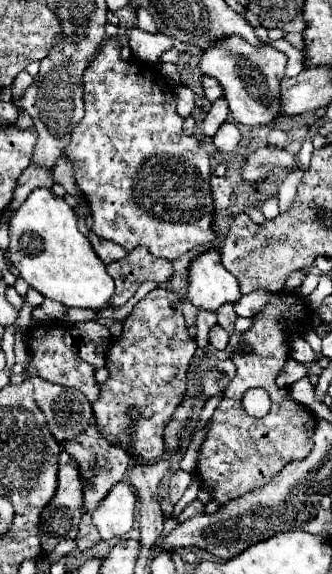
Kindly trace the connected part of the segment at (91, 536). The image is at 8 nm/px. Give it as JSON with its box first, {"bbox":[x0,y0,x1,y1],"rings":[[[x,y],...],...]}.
{"bbox":[62,420,130,550],"rings":[[[96,420],[88,424],[88,430],[84,430],[84,434],[80,434],[80,438],[74,438],[72,442],[62,442],[62,450],[68,452],[70,458],[80,466],[80,478],[84,482],[84,514],[82,514],[76,542],[78,542],[80,550],[86,550],[86,548],[94,546],[96,542],[100,542],[100,534],[92,524],[92,512],[96,510],[98,502],[108,494],[108,490],[124,478],[128,464],[130,464],[130,454],[122,446],[112,446],[112,444],[104,442],[104,436],[100,434],[100,430],[96,430]]]}

